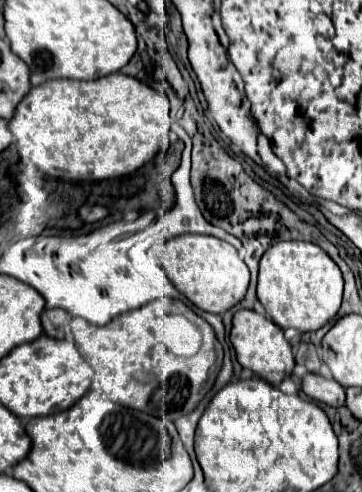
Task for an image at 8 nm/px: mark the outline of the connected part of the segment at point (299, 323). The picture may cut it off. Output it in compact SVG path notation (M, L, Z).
M283 241L269 247L259 261L257 299L267 317L281 329L293 327L301 333L321 329L337 315L343 295L343 277L333 259L317 245L305 241Z

